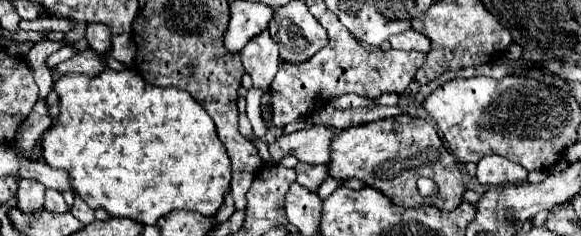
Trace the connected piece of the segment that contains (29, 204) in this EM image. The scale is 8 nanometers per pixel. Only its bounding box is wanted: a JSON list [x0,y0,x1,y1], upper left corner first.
[17,181,45,213]

